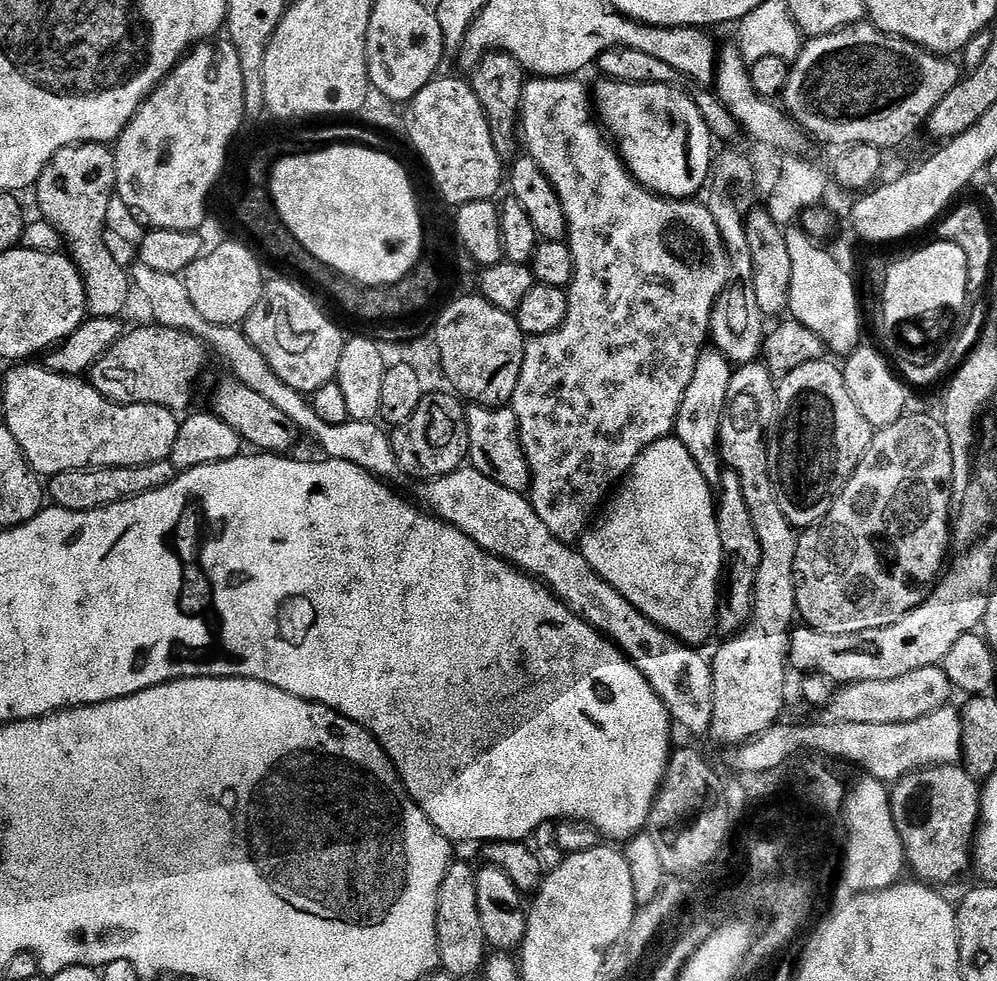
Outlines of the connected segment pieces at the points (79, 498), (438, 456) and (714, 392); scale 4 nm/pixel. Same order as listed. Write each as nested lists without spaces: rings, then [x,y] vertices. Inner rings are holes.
[[[171,459],[150,462],[142,466],[118,466],[117,468],[83,468],[70,470],[51,477],[46,484],[46,496],[55,507],[89,512],[165,488],[178,475],[178,468]]]
[[[444,392],[425,395],[412,417],[404,424],[395,425],[391,433],[397,464],[409,477],[416,479],[417,476],[417,481],[437,480],[465,463],[468,455],[466,408],[455,395],[452,396]]]
[[[705,347],[700,353],[698,364],[694,366],[694,378],[690,378],[690,386],[686,386],[686,394],[682,398],[682,406],[678,410],[675,439],[690,450],[690,458],[702,470],[702,474],[710,482],[716,482],[722,469],[722,457],[720,455],[720,429],[722,427],[722,414],[726,402],[726,390],[730,390],[730,378],[734,368],[728,363],[728,359],[715,348]]]

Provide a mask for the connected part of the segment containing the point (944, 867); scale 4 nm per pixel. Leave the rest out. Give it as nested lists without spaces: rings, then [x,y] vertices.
[[[925,766],[891,785],[892,817],[902,838],[907,867],[917,881],[941,886],[969,871],[974,856],[974,829],[980,815],[981,785],[963,766]]]

